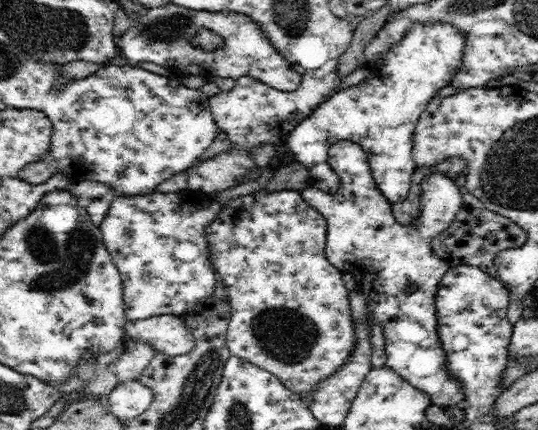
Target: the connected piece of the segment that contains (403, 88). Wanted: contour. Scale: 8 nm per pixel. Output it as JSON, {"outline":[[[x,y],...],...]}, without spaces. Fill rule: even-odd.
{"outline":[[[416,23],[409,31],[403,34],[400,42],[389,50],[384,58],[372,67],[372,74],[359,85],[351,86],[345,90],[337,90],[329,100],[313,110],[314,114],[299,123],[287,136],[286,145],[292,151],[295,160],[306,166],[311,178],[310,186],[321,189],[324,193],[335,194],[341,186],[339,175],[328,163],[328,150],[337,141],[349,140],[355,142],[367,153],[371,174],[381,194],[391,204],[403,202],[410,191],[413,173],[416,170],[414,158],[411,156],[413,148],[414,131],[423,110],[431,99],[438,94],[439,88],[450,84],[451,77],[457,72],[463,62],[463,48],[465,48],[464,34],[446,23]]]}

